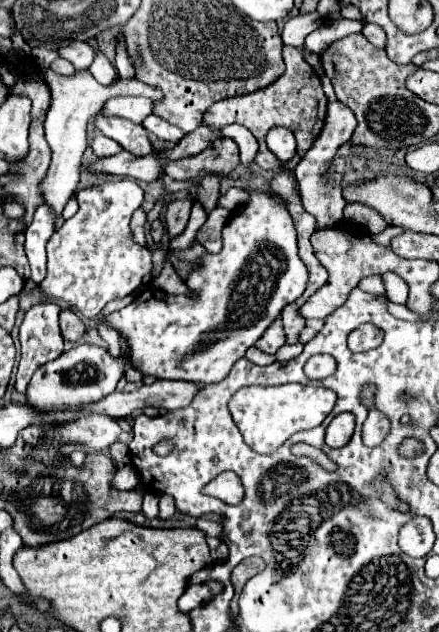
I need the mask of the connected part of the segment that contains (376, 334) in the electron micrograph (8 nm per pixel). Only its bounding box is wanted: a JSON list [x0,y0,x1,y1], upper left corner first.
[348,325,381,353]

